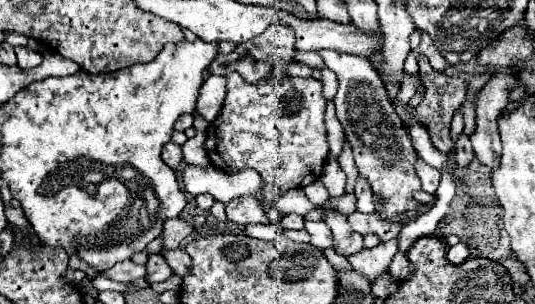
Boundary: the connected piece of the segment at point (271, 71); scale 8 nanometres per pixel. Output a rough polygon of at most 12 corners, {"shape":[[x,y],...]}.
{"shape":[[270,24],[208,72],[238,72],[250,84],[282,82],[294,62],[288,24]]}

